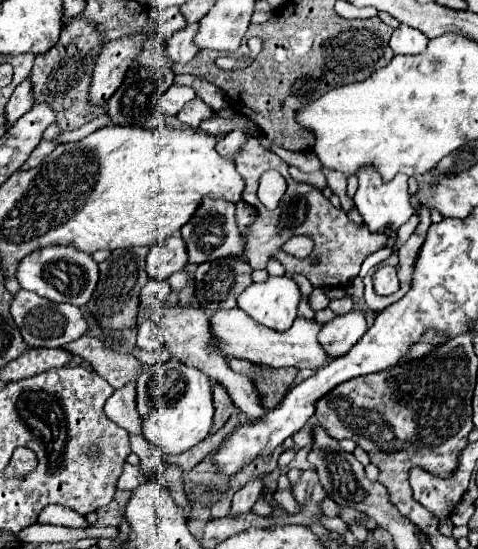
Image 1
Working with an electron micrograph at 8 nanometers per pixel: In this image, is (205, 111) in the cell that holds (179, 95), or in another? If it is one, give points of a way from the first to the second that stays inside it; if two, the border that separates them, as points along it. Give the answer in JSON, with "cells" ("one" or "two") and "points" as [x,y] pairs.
{"cells":"two","points":[[176,116],[190,101],[193,101],[193,98],[196,97]]}

